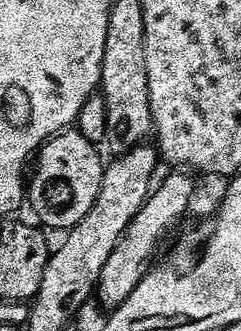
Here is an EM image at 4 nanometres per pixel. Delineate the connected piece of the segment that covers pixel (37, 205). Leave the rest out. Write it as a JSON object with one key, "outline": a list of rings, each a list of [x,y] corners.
{"outline":[[[70,128],[50,136],[36,151],[27,178],[27,206],[33,209],[32,217],[42,227],[67,232],[87,216],[91,204],[95,204],[99,196],[101,183],[103,161],[97,150],[98,147],[89,142],[80,130]]]}

